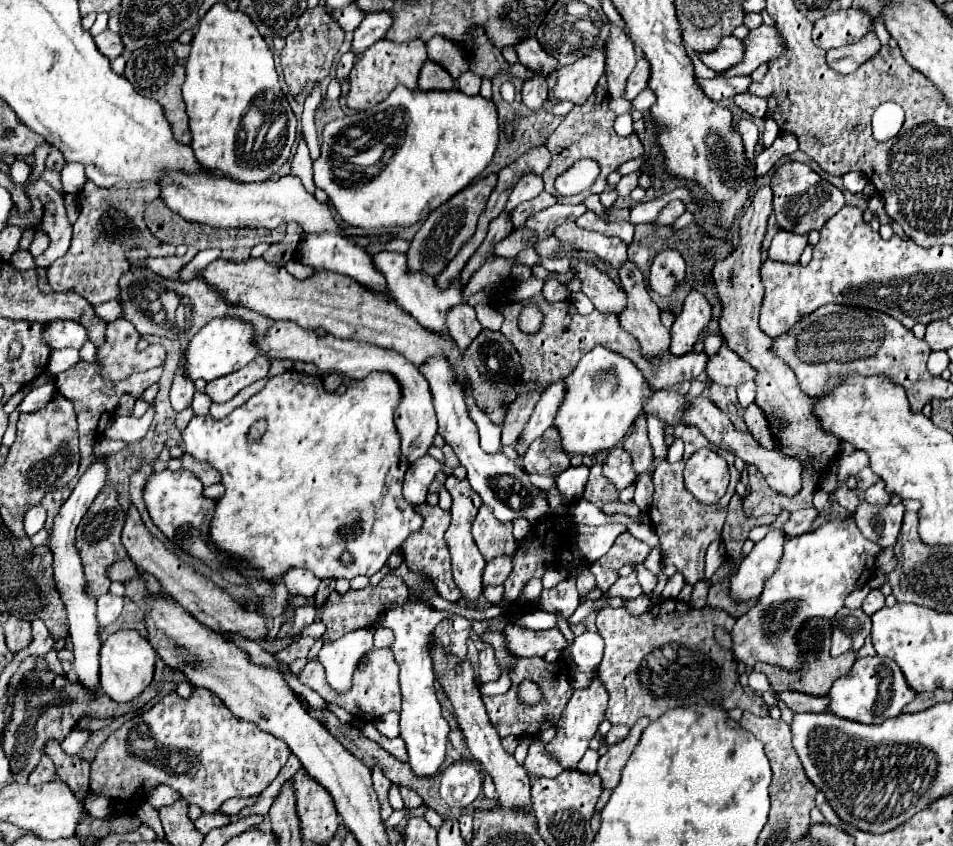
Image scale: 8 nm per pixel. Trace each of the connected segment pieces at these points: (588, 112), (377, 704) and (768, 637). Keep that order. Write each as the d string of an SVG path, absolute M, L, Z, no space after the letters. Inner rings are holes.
M602 76L600 82L598 82L598 86L596 86L596 90L594 90L594 94L588 98L588 102L586 102L584 106L574 106L572 112L564 118L564 122L556 128L556 132L552 132L552 134L548 136L548 140L546 140L546 148L552 152L552 164L550 164L550 168L542 174L542 178L544 178L544 190L550 192L550 194L554 194L554 196L558 198L558 202L564 200L564 202L568 202L568 204L580 204L586 196L590 196L590 194L600 194L600 192L606 188L606 176L608 176L610 172L614 172L620 164L642 156L642 152L644 152L644 148L642 148L638 136L620 138L620 136L614 132L612 126L614 126L616 114L608 108L608 100L610 100L610 96L608 96L608 88L606 88L606 80L604 80L604 76ZM580 158L592 158L592 160L596 160L598 166L600 166L600 176L594 180L594 184L592 184L588 190L584 190L584 192L580 192L580 194L576 194L576 196L560 196L560 194L556 192L556 188L554 188L554 180L556 180L562 172L566 172L574 162L578 162Z
M372 648L364 654L366 658L366 668L356 668L354 676L352 676L352 688L346 694L334 692L328 682L326 682L326 674L324 674L324 666L316 660L316 662L308 662L306 668L302 670L302 674L298 676L298 680L306 686L310 686L312 690L316 690L326 702L338 704L340 708L344 708L346 712L350 712L354 718L362 718L362 720L378 720L380 716L384 716L390 710L401 712L402 700L399 684L400 668L394 660L394 654L390 648Z
M830 520L814 532L788 538L778 568L764 584L762 596L732 628L734 658L746 666L766 662L786 672L798 672L802 668L798 632L804 628L804 622L810 618L832 618L844 606L844 598L870 580L878 552L880 546L866 540L854 522L842 524L842 520Z

